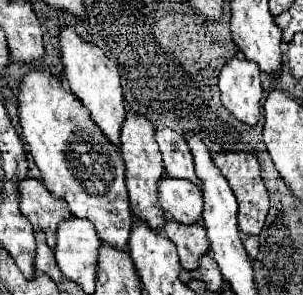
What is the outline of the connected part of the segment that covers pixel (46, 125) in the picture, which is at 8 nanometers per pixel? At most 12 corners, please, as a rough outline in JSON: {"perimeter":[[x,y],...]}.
{"perimeter":[[33,67],[19,123],[45,187],[129,245],[121,153]]}

